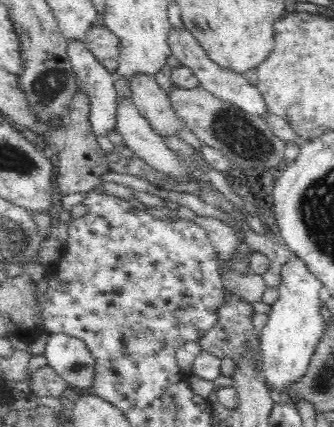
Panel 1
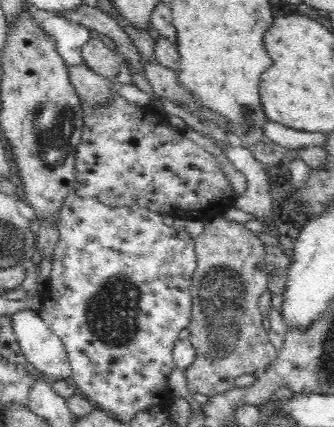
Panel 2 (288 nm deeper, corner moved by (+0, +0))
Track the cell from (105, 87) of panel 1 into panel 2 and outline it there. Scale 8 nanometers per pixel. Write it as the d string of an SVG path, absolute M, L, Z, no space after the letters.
M52 16L40 24L40 32L56 44L56 50L66 60L66 64L84 64L82 48L92 40L92 32L86 26Z

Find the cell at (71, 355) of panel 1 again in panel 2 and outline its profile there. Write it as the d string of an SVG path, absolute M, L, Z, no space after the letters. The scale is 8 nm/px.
M24 310L10 316L10 320L18 346L22 348L26 364L32 370L40 370L58 382L72 378L68 350L62 338L46 326L44 318L38 312Z

